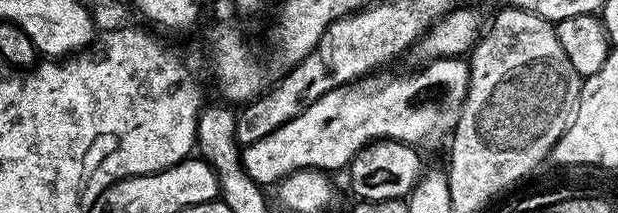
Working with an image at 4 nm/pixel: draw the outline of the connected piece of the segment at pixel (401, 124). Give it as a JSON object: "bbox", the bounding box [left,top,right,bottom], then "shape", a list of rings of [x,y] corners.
{"bbox":[240,57,470,187],"shape":[[[460,57],[430,60],[418,71],[392,77],[386,81],[360,81],[334,88],[304,109],[296,118],[282,124],[272,133],[243,148],[240,158],[245,171],[261,187],[277,184],[298,170],[325,170],[330,173],[345,170],[351,160],[366,147],[380,139],[392,139],[414,147],[443,141],[458,127],[461,106],[465,102],[470,84],[469,64]]]}

